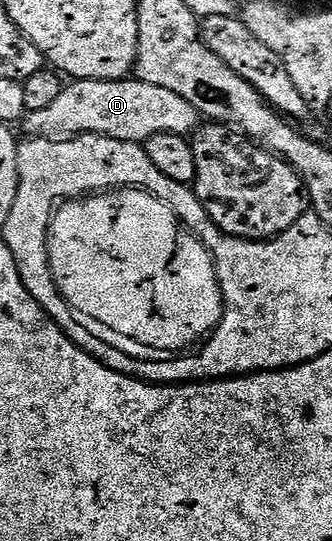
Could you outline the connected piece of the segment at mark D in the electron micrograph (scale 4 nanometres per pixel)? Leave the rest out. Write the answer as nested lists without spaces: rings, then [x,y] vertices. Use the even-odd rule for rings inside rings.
[[[135,77],[77,79],[64,86],[62,93],[58,93],[58,98],[47,109],[29,111],[22,120],[22,128],[25,136],[37,139],[105,135],[118,141],[143,145],[158,133],[191,136],[201,119],[186,97],[178,97],[178,93],[162,89],[162,85],[146,85],[146,81]]]

